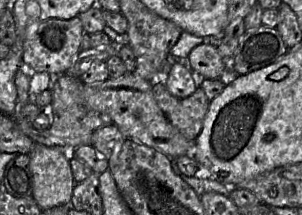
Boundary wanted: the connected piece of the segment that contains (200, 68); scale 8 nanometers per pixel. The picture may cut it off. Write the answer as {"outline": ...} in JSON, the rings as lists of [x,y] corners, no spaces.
{"outline":[[[210,40],[194,47],[182,62],[200,79],[219,79],[225,73],[225,61]]]}

